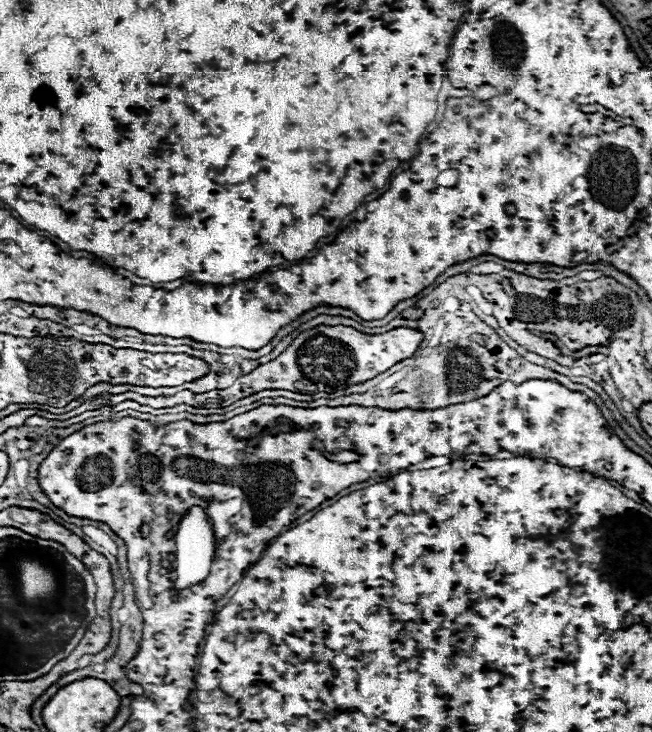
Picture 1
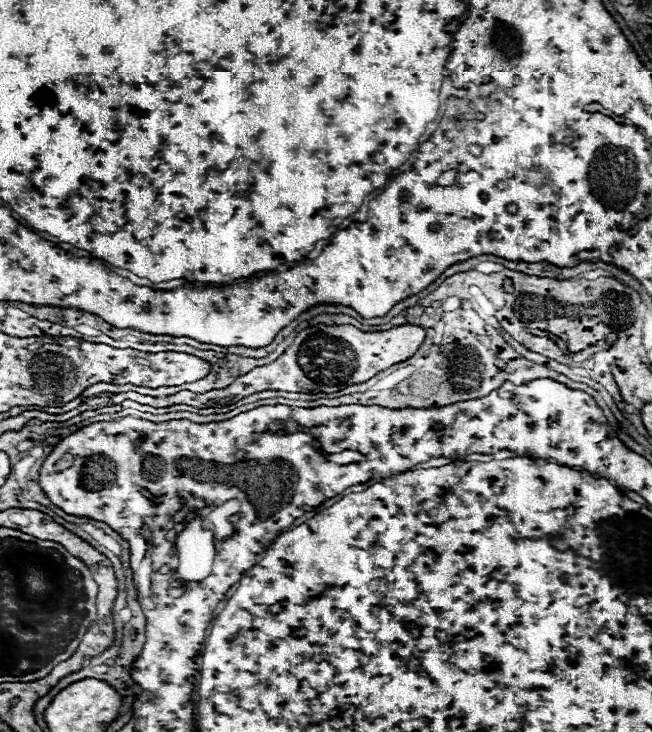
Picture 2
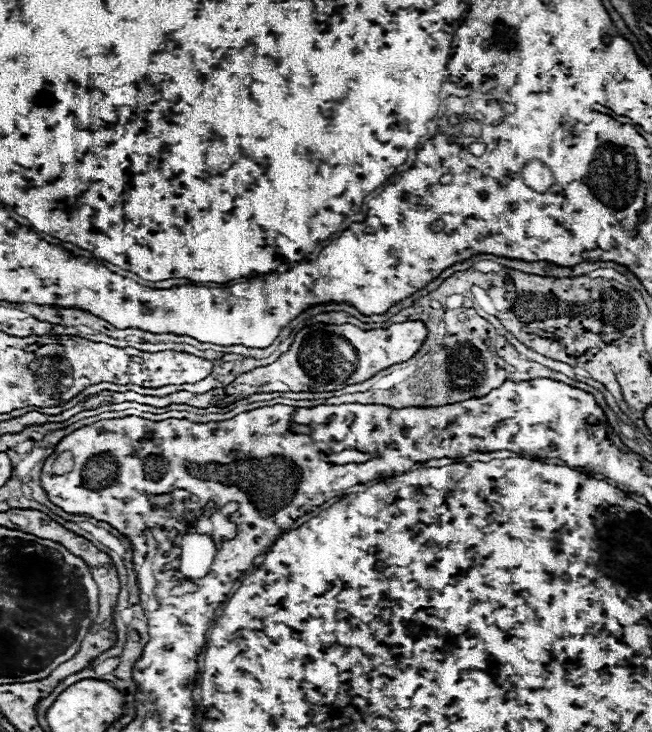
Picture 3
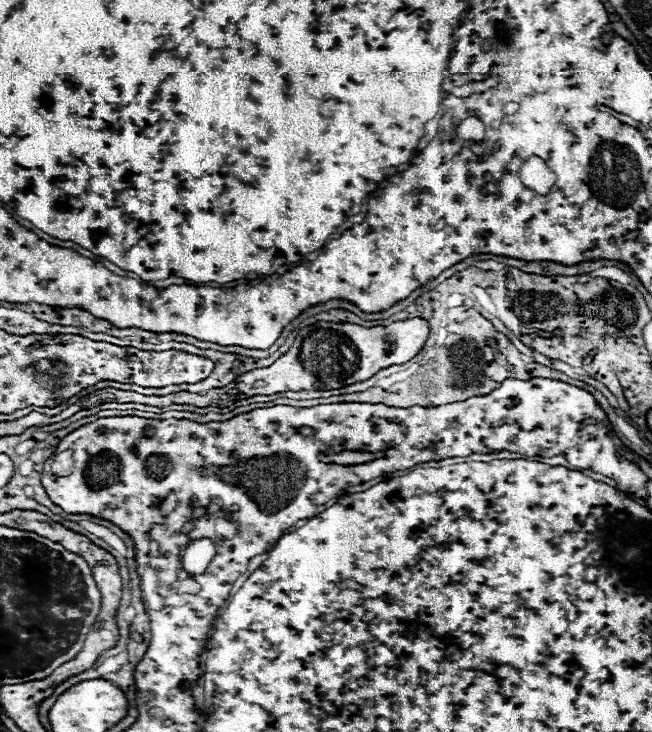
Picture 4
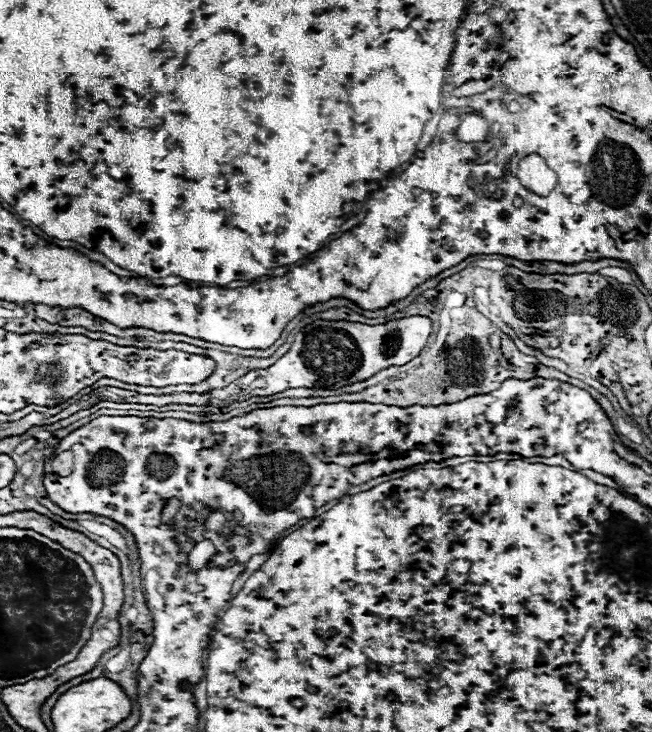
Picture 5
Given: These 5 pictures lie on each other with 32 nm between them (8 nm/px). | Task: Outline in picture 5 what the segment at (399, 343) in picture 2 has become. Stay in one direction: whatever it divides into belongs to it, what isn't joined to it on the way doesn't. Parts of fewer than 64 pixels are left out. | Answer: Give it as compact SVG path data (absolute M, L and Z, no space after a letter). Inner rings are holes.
M410 316L400 320L388 320L386 324L368 326L360 322L348 322L348 320L316 320L308 326L304 326L292 344L292 348L276 360L270 368L252 370L246 376L238 378L226 388L212 390L212 398L208 398L208 406L224 408L224 394L230 396L232 402L248 400L250 396L272 396L286 388L316 388L320 382L330 386L332 390L350 386L362 380L368 380L376 372L390 368L390 366L402 366L416 358L432 332L432 322L426 316Z

